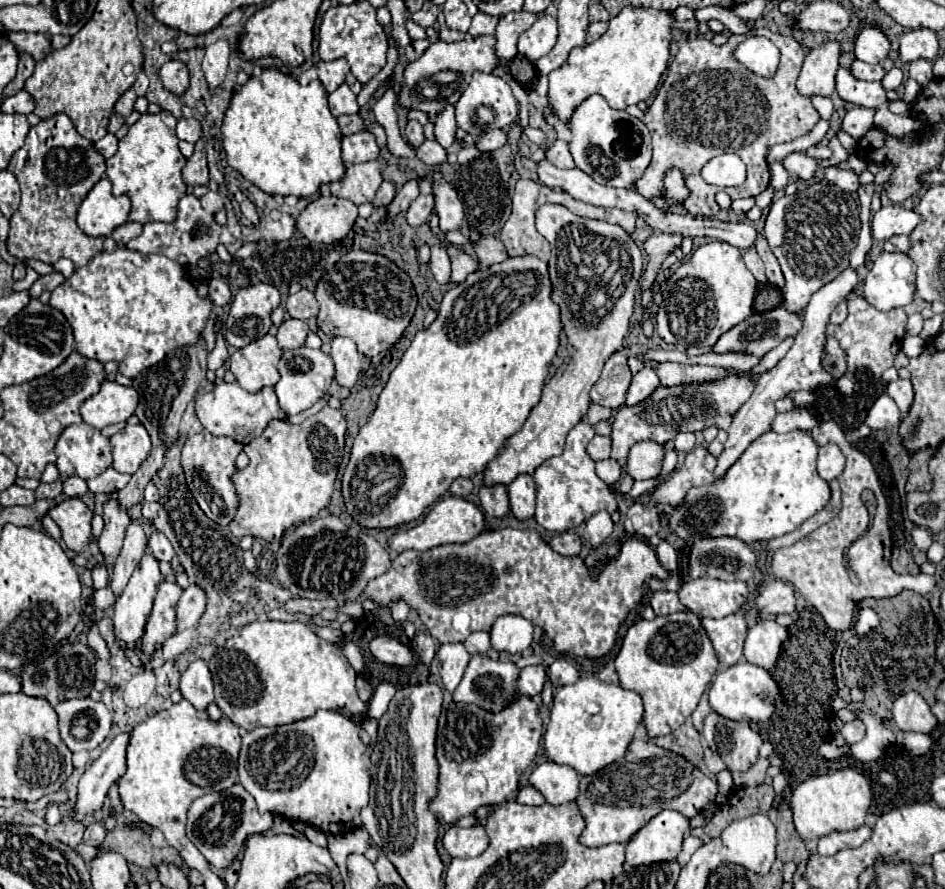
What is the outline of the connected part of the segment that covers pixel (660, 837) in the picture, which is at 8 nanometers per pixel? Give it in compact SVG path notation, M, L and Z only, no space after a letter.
M663 809L627 843L627 863L639 867L659 861L675 861L687 829L689 819L683 813Z

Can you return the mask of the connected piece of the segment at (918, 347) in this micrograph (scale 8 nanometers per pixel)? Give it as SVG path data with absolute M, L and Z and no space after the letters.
M905 337L903 351L907 357L917 357L925 349L925 341L921 337Z

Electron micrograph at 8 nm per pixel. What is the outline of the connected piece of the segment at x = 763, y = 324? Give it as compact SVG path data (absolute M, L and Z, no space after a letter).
M781 305L765 313L753 313L751 317L723 333L713 345L713 353L735 351L763 357L785 337L797 335L799 329L801 317L793 317L793 313L787 313Z

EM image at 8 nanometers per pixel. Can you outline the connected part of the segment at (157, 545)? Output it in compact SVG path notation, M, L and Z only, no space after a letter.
M155 531L155 533L151 533L151 537L149 537L149 549L151 549L151 553L159 559L159 561L171 561L171 557L173 557L173 545L169 543L169 539L163 535L163 533L159 533L159 531Z

